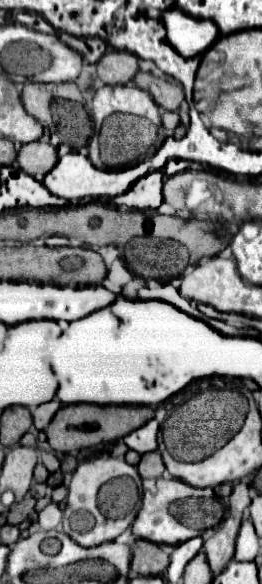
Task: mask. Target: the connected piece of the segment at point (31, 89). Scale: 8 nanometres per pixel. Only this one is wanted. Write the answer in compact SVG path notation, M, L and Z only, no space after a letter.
M25 82L21 100L27 110L27 114L35 116L35 120L41 120L41 126L51 128L51 102L57 98L65 98L65 84L35 84Z

